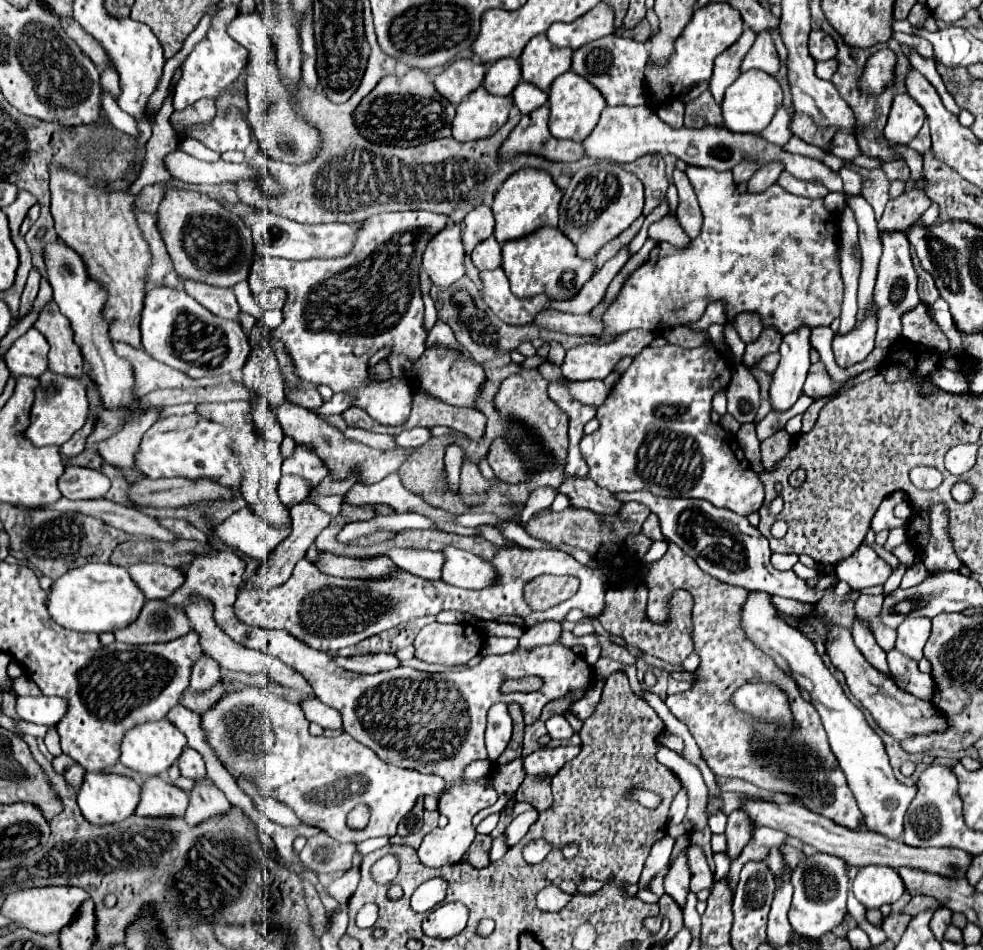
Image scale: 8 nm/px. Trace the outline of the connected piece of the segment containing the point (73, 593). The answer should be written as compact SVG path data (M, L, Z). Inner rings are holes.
M88 563L84 567L76 567L54 581L48 595L48 611L58 625L92 633L124 629L140 615L144 603L146 597L132 581L128 569L116 567L112 563Z

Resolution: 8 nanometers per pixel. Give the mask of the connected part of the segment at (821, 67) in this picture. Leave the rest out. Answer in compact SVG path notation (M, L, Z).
M830 59L830 61L820 61L820 63L816 63L816 77L830 79L830 77L834 75L836 67L838 67L836 59Z

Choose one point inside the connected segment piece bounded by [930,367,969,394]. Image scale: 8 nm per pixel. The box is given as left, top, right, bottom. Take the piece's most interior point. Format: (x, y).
(938, 377)

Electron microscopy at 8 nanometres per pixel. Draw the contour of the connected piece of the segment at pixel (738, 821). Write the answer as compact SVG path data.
M740 809L732 811L728 815L728 825L726 825L726 839L728 839L728 857L736 859L736 855L742 851L742 847L750 841L754 831L752 821L740 813Z

